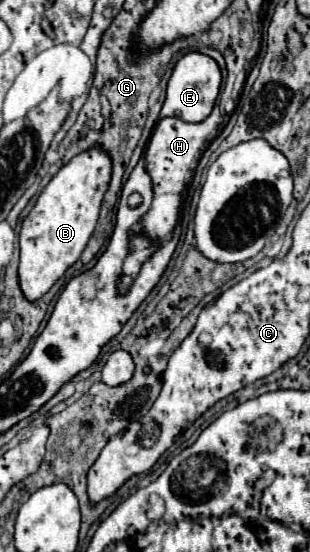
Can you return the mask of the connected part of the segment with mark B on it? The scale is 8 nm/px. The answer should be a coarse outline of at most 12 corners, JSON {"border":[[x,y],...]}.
{"border":[[91,148],[43,188],[19,232],[37,302],[95,230],[109,156]]}

